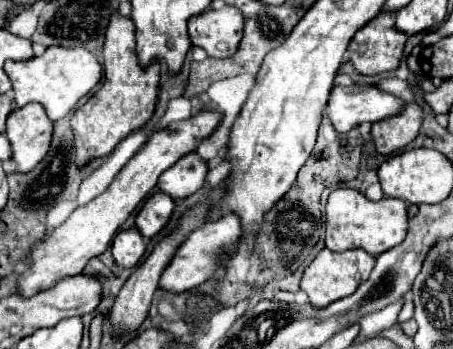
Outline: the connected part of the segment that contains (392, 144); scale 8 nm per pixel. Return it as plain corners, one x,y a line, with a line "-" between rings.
408,102
406,110
398,118
386,118
384,122
372,124
372,142
376,152
390,156
408,146
418,136
422,116
422,108
416,102

